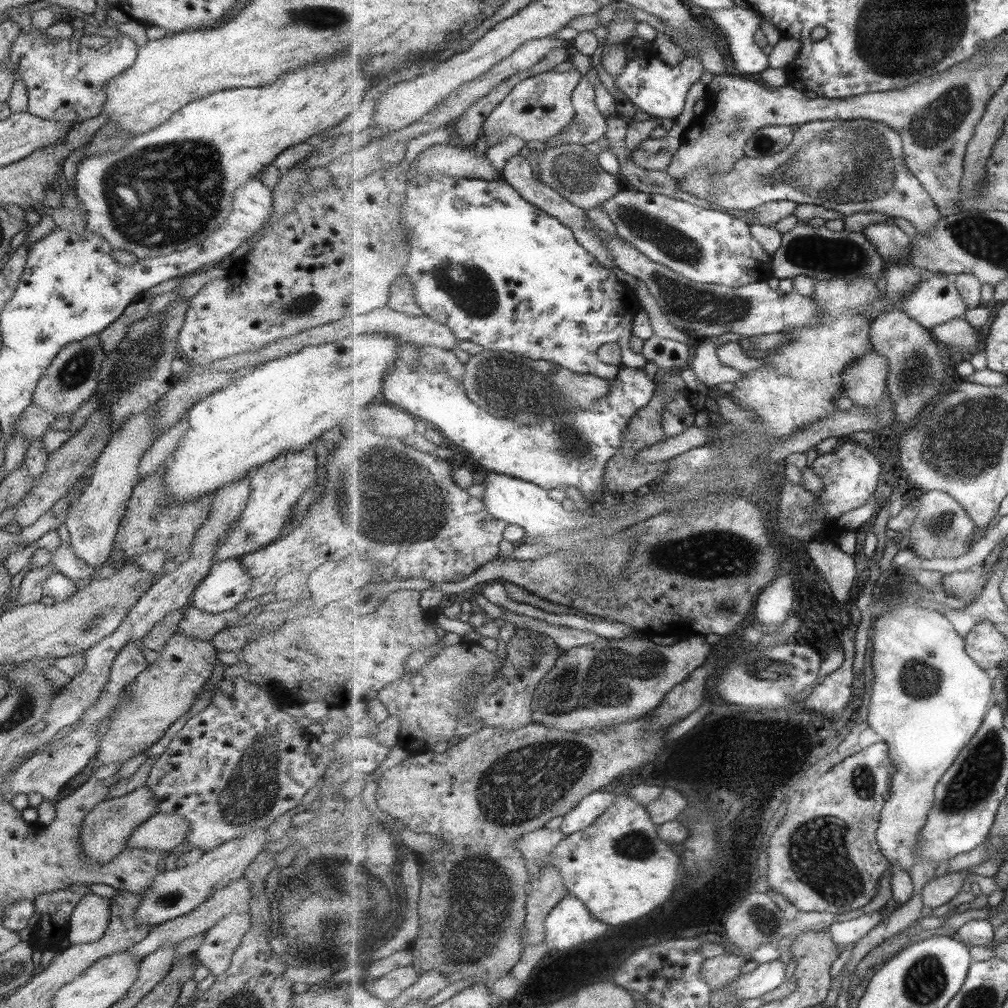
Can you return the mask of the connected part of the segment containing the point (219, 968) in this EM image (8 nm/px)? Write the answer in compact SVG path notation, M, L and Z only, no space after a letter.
M250 910L230 913L220 917L204 936L195 959L206 966L215 976L224 973L230 966L235 950L252 925Z

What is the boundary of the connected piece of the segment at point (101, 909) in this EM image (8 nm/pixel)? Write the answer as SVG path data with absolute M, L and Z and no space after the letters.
M88 894L74 907L66 936L73 944L88 944L100 940L111 919L111 900L98 894Z

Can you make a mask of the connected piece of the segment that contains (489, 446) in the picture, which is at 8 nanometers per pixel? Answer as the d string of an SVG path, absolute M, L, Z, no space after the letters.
M400 342L400 344L398 361L395 363L395 368L387 374L384 382L383 401L408 411L420 420L433 422L446 439L462 446L486 470L525 479L548 491L563 490L564 486L575 487L592 501L592 496L600 496L600 492L608 491L605 484L606 466L622 450L626 434L630 432L630 422L653 402L659 387L646 370L622 366L621 374L611 382L610 393L598 400L590 410L570 410L565 414L556 414L553 418L543 418L532 425L526 425L517 420L497 418L492 415L470 399L468 389L461 386L456 378L445 372L433 372L423 366L419 360L422 350L420 345L412 342Z

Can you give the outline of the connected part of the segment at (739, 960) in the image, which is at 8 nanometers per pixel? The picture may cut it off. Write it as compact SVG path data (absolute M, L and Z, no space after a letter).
M728 952L725 955L708 959L701 972L714 991L723 990L732 981L736 981L742 976L742 968L750 959L750 957L745 957L742 954L738 956Z

